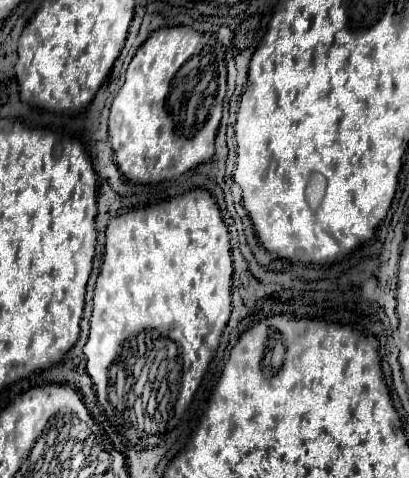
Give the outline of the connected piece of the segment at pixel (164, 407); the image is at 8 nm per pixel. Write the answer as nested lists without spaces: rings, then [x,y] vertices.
[[[191,189],[183,195],[171,197],[156,205],[145,205],[145,207],[135,207],[129,209],[123,215],[117,215],[109,221],[105,229],[105,257],[101,265],[101,273],[97,277],[95,285],[95,295],[93,295],[93,315],[91,315],[91,333],[87,339],[87,345],[83,349],[87,357],[87,373],[93,379],[93,387],[97,393],[99,403],[103,405],[107,419],[111,421],[113,427],[133,445],[137,447],[155,447],[167,431],[171,431],[179,419],[183,417],[187,405],[193,399],[193,393],[197,391],[203,373],[215,355],[219,347],[219,337],[229,321],[229,307],[231,307],[231,275],[233,275],[233,259],[231,259],[231,239],[229,239],[229,229],[219,213],[219,207],[213,199],[213,195],[207,189]]]

